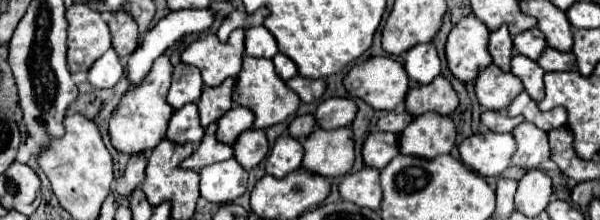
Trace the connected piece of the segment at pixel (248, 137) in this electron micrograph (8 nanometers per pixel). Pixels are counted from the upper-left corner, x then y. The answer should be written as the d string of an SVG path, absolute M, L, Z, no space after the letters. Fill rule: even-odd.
M247 130L241 134L241 140L235 142L235 160L245 168L255 168L269 152L269 144L263 130Z

